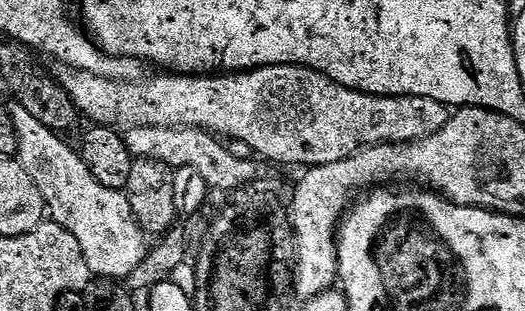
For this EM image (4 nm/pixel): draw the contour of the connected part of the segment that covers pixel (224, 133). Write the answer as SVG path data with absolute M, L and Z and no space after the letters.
M57 64L54 69L54 76L57 85L69 98L73 108L81 118L84 117L96 127L111 127L116 131L127 131L138 127L178 127L179 129L202 129L205 133L215 135L220 139L227 139L229 142L241 141L248 149L257 153L257 158L265 157L268 161L277 161L280 165L304 165L303 167L315 167L318 165L329 165L338 163L350 155L354 155L359 149L365 149L371 145L401 145L407 141L417 141L423 137L429 137L434 131L440 131L447 123L450 116L449 106L438 103L434 99L425 97L379 97L369 93L359 93L350 87L342 87L334 83L326 75L318 71L308 69L304 65L267 65L261 69L249 69L242 73L231 75L156 75L150 81L141 79L139 81L111 81L102 79L98 75L90 75L90 71L75 69L69 65Z

